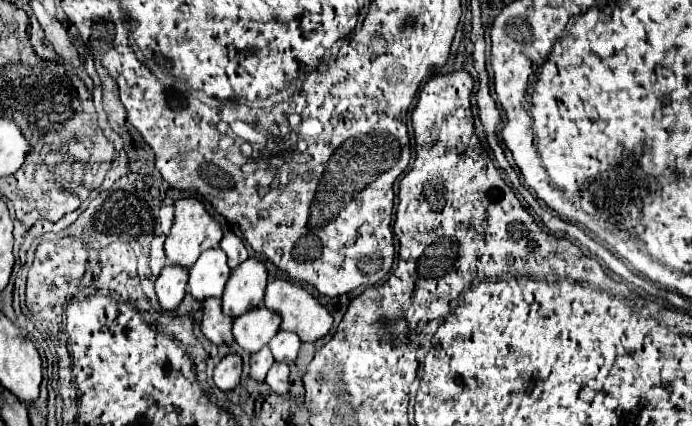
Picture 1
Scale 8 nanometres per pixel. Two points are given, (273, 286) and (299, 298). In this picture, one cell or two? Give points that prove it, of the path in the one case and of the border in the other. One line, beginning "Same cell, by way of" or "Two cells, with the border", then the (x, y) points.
Same cell, by way of (286, 290)

